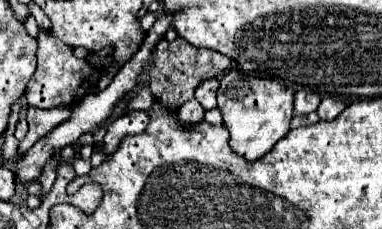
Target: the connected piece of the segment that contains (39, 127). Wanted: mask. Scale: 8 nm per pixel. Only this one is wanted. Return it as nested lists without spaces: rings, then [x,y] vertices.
[[[70,106],[66,108],[50,108],[50,110],[40,110],[40,108],[28,108],[28,134],[26,138],[20,142],[20,152],[24,154],[28,148],[34,146],[34,142],[38,142],[42,136],[46,136],[50,130],[54,130],[58,124],[62,124],[64,120],[68,120],[70,116]]]

